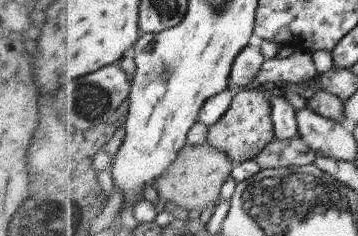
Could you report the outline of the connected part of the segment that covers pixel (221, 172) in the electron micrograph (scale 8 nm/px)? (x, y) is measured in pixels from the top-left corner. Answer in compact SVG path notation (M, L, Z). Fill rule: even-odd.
M207 142L201 146L188 144L175 161L173 167L164 173L156 184L160 190L160 195L175 203L181 208L188 211L209 210L209 208L217 208L221 202L221 190L225 186L225 182L232 177L235 162L232 158L222 150L215 148L211 143Z

